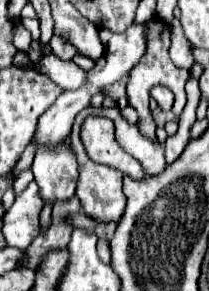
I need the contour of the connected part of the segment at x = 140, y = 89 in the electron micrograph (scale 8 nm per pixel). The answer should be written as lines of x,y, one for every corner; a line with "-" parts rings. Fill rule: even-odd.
149,20
147,22
147,52
145,56
141,58
141,62
135,66
135,70
131,70
131,76
129,76
129,84
127,84
127,96
129,96
129,104
137,110
139,114
139,130
143,130
143,136
151,138
153,142
157,142
157,136
155,136
155,120
149,112
149,90
155,86
155,84
165,84
173,90
175,94
175,106
173,106
173,114
179,116
187,98
185,98
185,84
187,84
187,78
189,78
189,72
187,70
181,70
177,68
171,58
169,58
169,26
161,24
159,20

